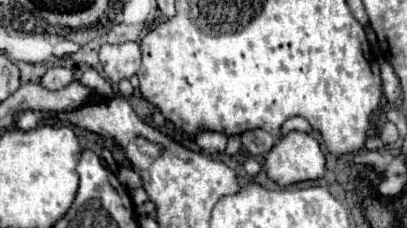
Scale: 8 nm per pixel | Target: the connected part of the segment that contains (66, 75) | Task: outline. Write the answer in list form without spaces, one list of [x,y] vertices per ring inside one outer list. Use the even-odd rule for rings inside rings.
[[[51,67],[41,77],[41,85],[45,85],[51,91],[59,91],[73,81],[75,81],[75,69],[73,67]]]

